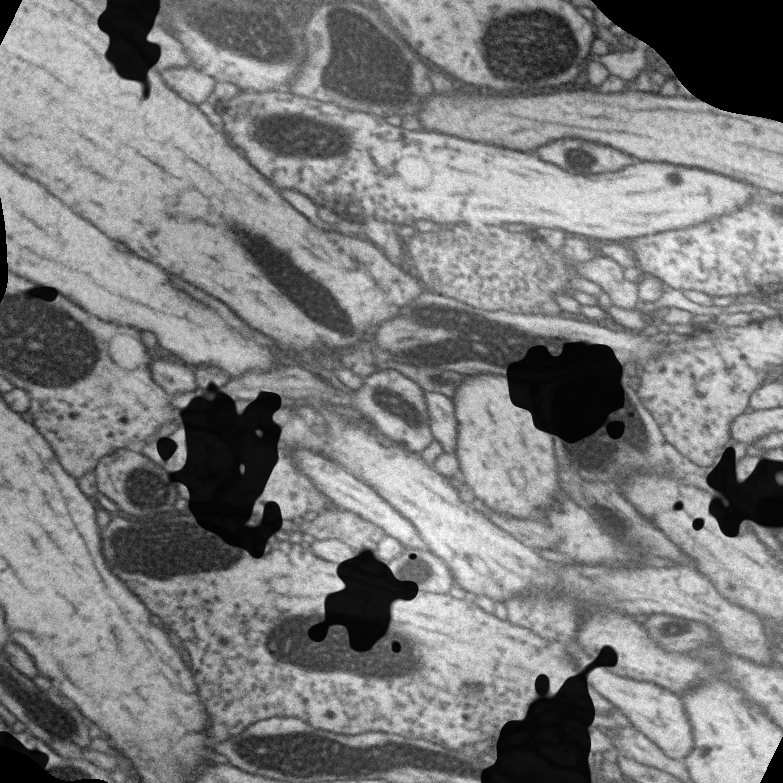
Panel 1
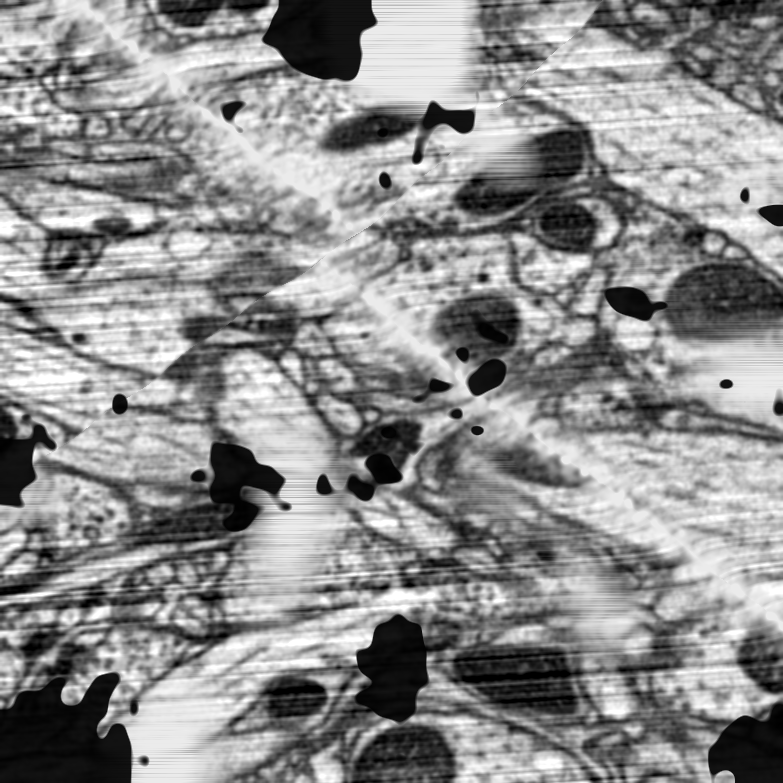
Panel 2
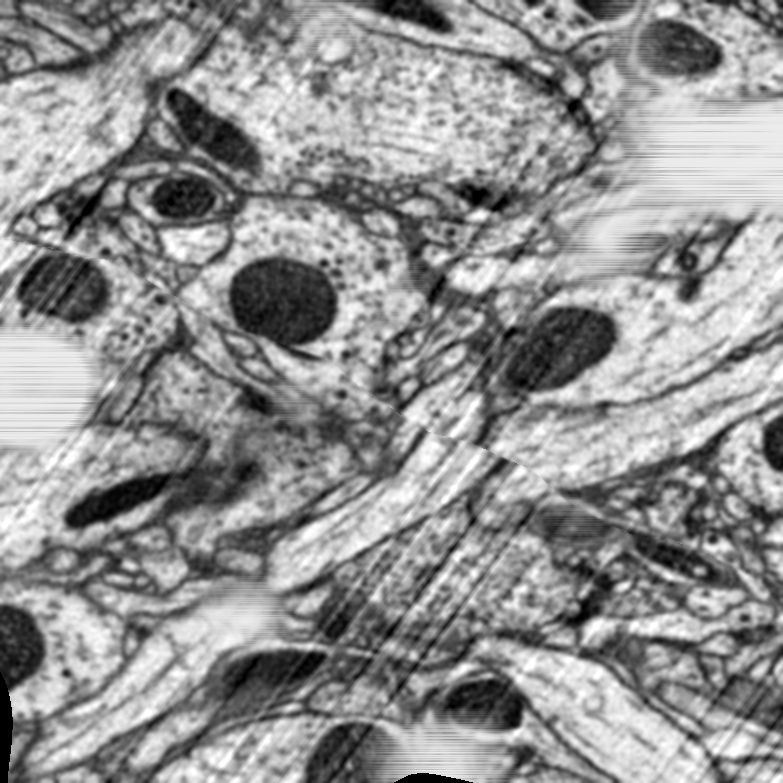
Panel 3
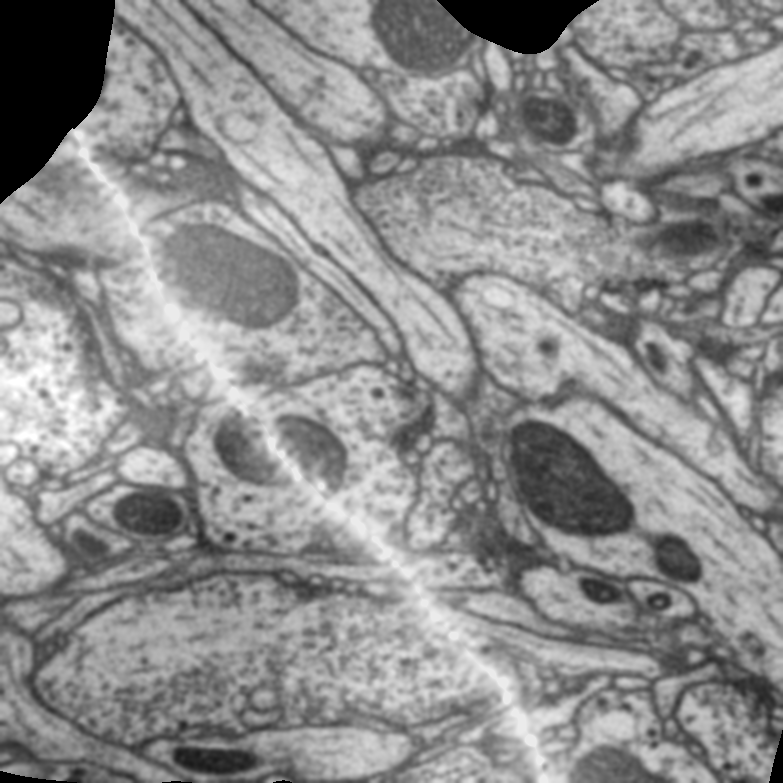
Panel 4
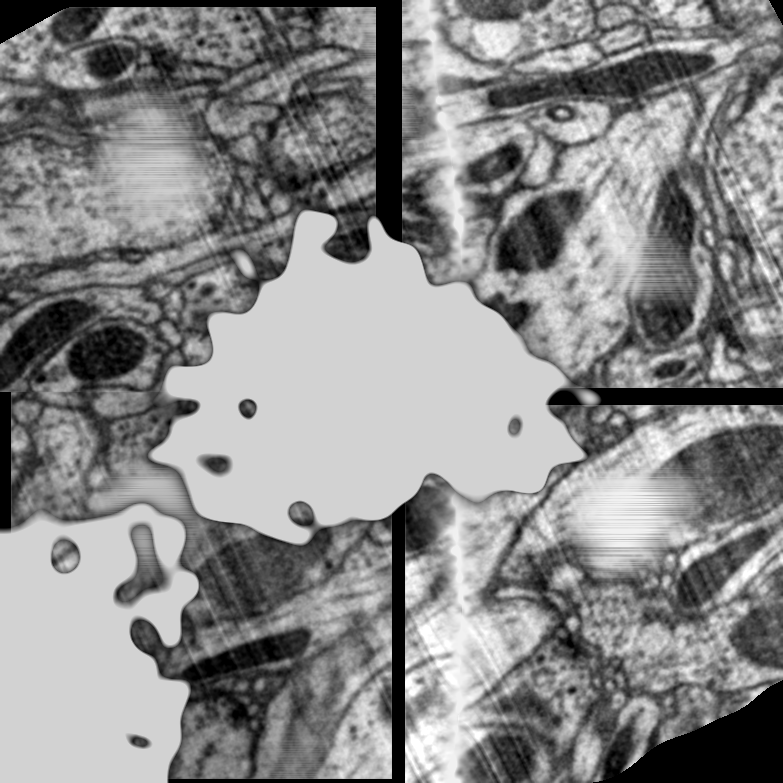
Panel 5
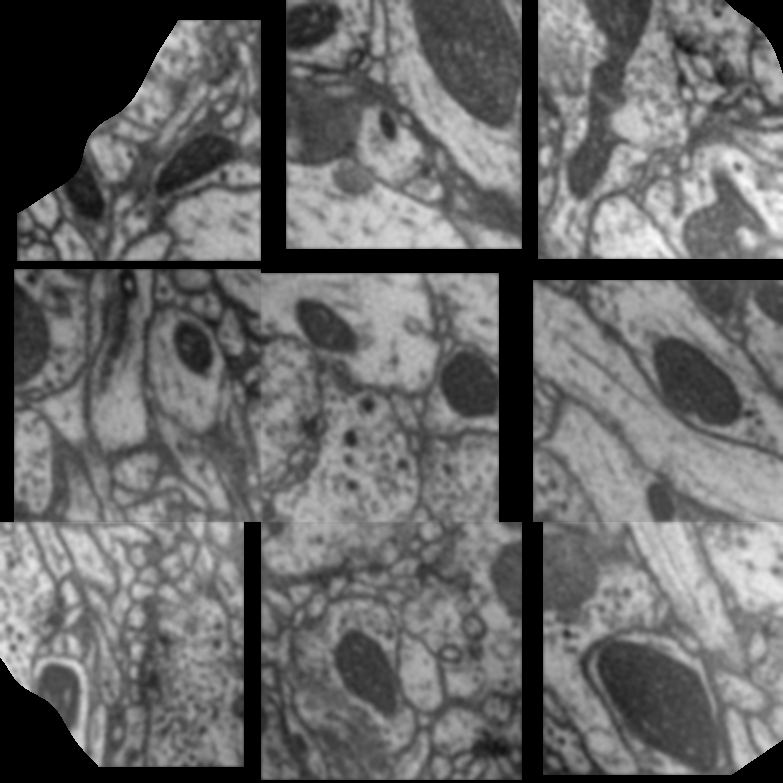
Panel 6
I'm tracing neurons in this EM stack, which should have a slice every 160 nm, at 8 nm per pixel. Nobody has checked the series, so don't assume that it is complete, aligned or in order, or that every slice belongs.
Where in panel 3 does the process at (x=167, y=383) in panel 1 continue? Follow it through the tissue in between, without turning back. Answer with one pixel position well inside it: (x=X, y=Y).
(x=310, y=297)

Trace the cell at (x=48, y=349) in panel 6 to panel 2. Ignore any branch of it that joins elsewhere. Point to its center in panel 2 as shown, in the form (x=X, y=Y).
(x=24, y=43)

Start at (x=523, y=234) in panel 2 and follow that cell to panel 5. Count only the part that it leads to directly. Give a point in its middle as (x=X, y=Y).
(x=117, y=397)

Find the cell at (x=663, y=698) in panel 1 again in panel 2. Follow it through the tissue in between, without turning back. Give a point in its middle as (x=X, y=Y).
(x=68, y=207)

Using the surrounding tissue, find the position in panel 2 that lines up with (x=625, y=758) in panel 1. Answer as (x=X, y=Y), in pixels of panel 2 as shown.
(x=26, y=144)

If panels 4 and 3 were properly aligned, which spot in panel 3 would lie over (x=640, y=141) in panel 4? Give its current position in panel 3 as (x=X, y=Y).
(x=582, y=708)

